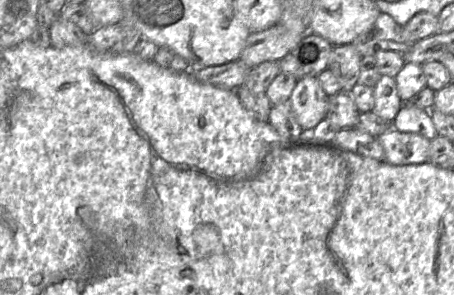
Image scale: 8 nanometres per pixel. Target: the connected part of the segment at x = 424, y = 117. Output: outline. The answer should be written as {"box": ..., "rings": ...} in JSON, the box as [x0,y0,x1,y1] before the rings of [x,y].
{"box":[392,103,438,140],"rings":[[[404,103],[392,121],[397,131],[417,133],[431,140],[438,136],[429,110]]]}

